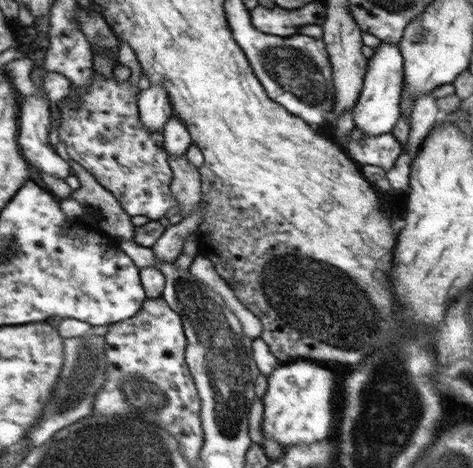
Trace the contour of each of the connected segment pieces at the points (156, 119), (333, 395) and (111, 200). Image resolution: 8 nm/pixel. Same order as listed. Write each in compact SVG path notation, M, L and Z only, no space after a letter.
M152 84L146 90L140 90L137 105L142 127L152 132L163 132L164 125L173 116L168 95L157 84Z
M296 360L281 363L267 379L268 390L264 394L261 431L264 442L277 440L283 448L295 444L314 444L324 440L336 424L338 402L338 378L332 370L322 368L322 363Z
M70 159L68 164L80 181L80 188L72 192L71 198L84 205L86 209L96 211L101 219L98 227L105 234L137 243L131 217L122 210L116 197L78 162Z

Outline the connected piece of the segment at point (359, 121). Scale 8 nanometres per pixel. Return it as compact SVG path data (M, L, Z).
M381 42L381 45L374 49L374 55L369 59L369 65L364 77L363 89L359 99L352 109L355 128L359 128L372 136L384 133L390 133L398 124L401 116L401 92L403 91L403 56L399 46L391 42Z

